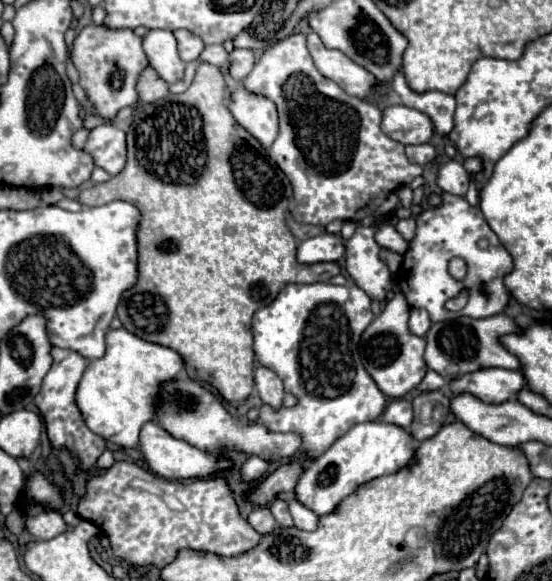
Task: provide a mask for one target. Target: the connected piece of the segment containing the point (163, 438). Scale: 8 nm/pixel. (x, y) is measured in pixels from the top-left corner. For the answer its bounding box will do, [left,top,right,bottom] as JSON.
[137,420,233,480]

